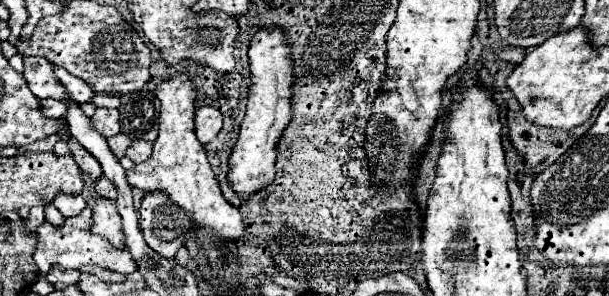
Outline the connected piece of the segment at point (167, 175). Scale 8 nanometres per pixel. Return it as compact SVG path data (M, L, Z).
M179 73L161 81L155 89L155 95L161 101L159 137L153 143L153 155L145 163L125 171L127 183L145 193L163 191L171 195L171 199L175 199L175 203L179 203L179 207L183 207L191 217L195 217L193 223L197 223L199 245L207 251L213 273L219 273L221 247L243 235L243 223L241 213L221 195L219 183L209 167L205 149L195 137L197 87L191 83L191 77L187 73Z

